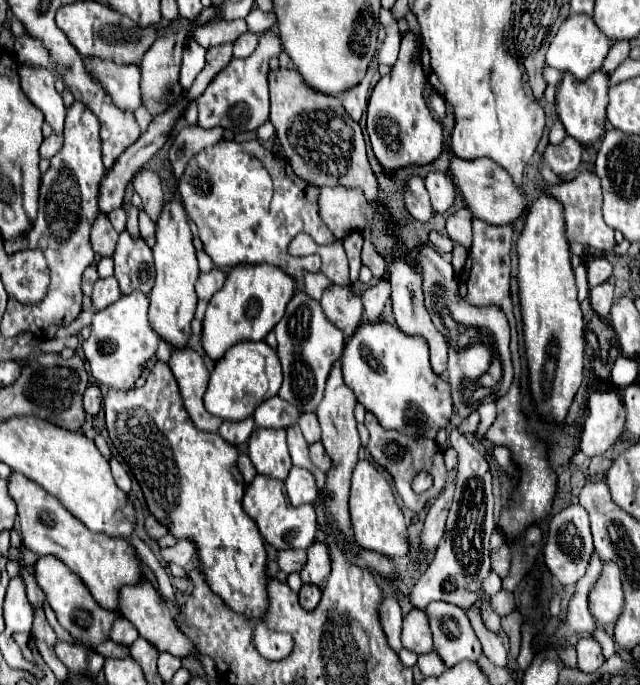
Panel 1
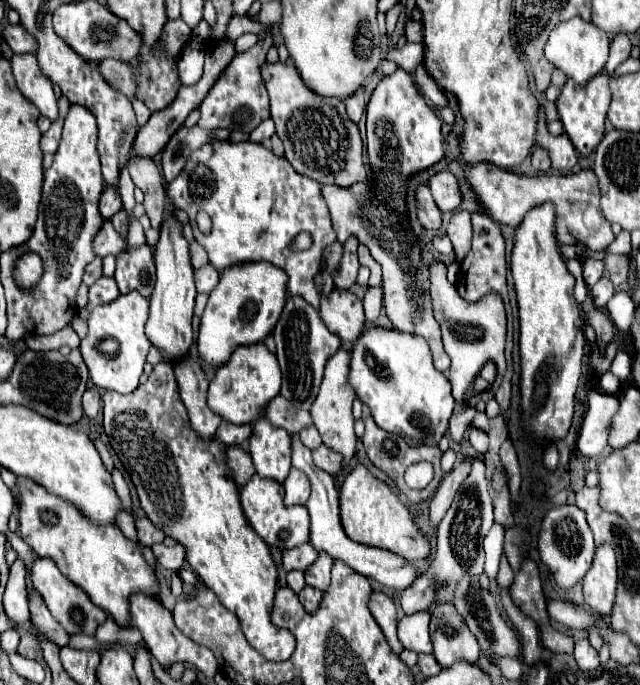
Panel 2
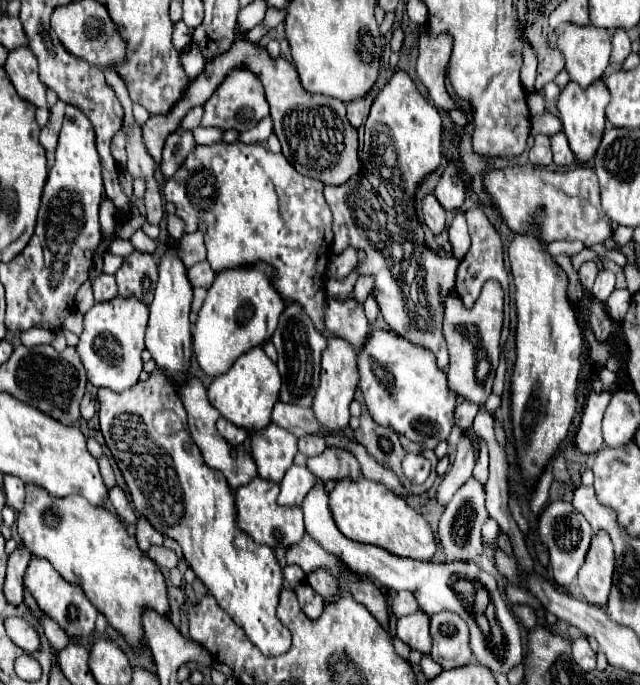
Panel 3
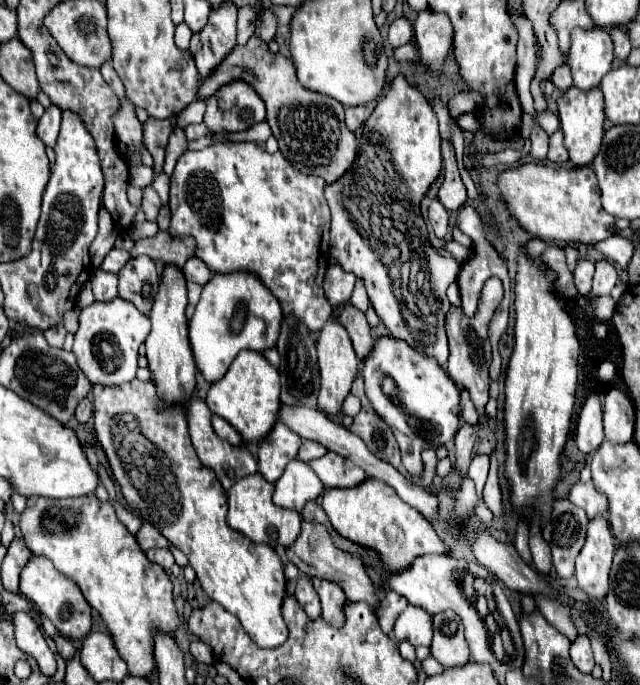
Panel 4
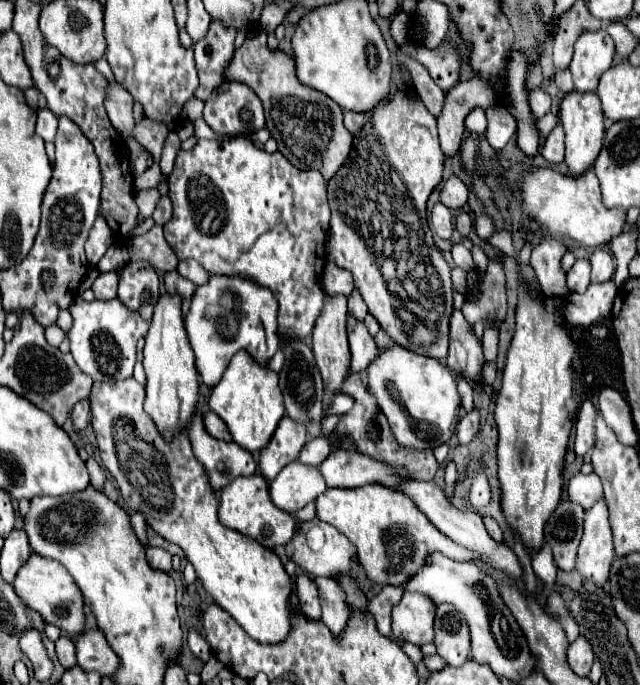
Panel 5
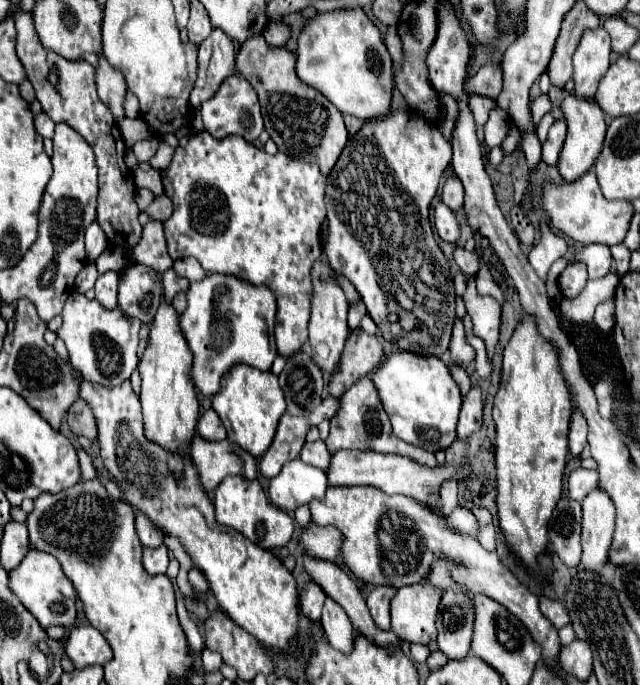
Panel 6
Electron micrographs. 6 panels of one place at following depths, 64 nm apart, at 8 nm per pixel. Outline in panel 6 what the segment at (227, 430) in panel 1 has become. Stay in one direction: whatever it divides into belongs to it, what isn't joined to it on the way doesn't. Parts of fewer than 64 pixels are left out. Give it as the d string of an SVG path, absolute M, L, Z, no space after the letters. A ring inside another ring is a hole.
M210 408L202 414L202 418L198 420L198 428L196 428L198 436L202 436L204 440L226 440L226 430L222 426L222 420L216 416L216 412Z

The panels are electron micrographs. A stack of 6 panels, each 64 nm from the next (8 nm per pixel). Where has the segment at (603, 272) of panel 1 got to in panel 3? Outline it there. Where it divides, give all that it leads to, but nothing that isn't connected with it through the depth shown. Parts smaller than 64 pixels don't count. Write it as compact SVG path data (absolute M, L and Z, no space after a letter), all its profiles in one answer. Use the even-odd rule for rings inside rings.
M584 262L578 270L578 276L580 276L580 284L584 290L590 290L594 280L596 280L596 272L598 272L598 266L596 262Z

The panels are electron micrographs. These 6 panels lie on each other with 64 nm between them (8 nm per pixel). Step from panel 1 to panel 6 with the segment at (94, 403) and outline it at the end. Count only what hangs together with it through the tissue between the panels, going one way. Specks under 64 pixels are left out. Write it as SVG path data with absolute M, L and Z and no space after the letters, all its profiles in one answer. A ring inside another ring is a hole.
M76 400L68 410L68 426L78 436L86 436L90 440L96 438L96 420L84 400Z

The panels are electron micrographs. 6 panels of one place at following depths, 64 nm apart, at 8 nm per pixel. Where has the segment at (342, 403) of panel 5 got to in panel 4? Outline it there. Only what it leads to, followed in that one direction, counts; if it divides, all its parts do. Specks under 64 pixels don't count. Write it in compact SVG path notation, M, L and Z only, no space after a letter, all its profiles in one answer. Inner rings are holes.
M348 394L342 402L342 410L348 416L356 416L356 412L360 412L360 400L354 394Z

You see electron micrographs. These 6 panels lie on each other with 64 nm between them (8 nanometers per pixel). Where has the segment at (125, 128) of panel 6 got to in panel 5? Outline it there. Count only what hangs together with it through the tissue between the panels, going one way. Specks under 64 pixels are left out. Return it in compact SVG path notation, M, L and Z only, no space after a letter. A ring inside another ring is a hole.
M142 118L140 122L136 122L136 126L132 130L132 138L152 152L154 166L158 166L158 158L160 158L166 136L168 136L168 128L164 124L158 124L156 120L148 120L148 118Z

